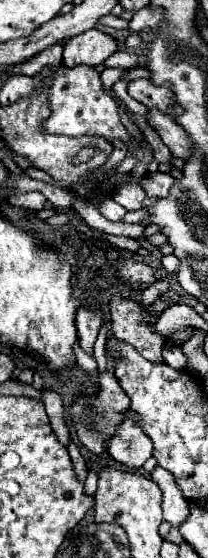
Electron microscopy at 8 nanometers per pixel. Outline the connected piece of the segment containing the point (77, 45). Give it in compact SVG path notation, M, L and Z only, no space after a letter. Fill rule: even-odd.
M92 28L64 44L64 66L100 66L112 52L116 52L116 40Z

